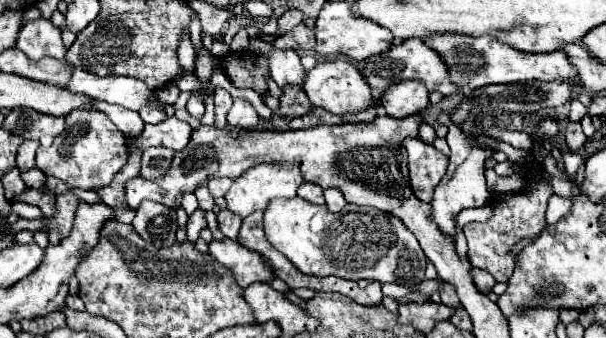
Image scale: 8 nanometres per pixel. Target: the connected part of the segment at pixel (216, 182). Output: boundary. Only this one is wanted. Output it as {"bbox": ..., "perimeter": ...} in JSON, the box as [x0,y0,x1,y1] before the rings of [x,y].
{"bbox":[207,178,233,198],"perimeter":[[[213,178],[213,180],[209,180],[207,188],[217,198],[217,196],[225,196],[225,192],[231,188],[231,184],[233,182],[229,178]]]}

